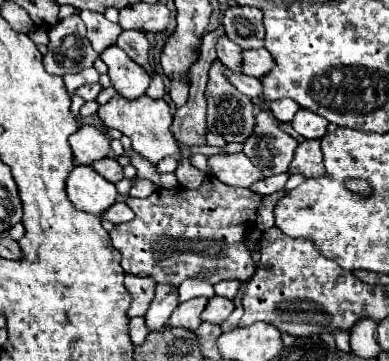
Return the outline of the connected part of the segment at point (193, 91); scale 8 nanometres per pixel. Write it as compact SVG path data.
M219 24L213 32L207 32L201 42L201 58L189 69L189 96L187 104L179 108L173 116L173 134L179 144L203 146L205 144L205 88L211 64L217 58L215 42L225 34L223 24Z

